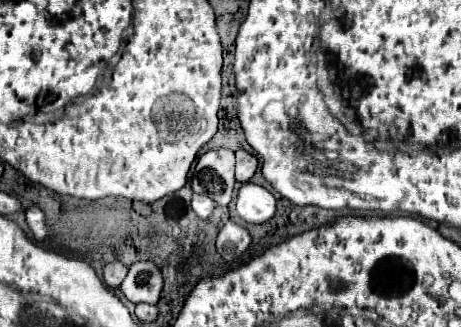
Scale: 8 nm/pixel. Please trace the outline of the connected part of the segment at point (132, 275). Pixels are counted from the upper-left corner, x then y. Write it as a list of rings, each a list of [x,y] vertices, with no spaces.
[[[140,260],[130,266],[128,276],[120,284],[120,290],[126,296],[126,300],[134,304],[140,304],[140,302],[158,304],[162,286],[164,286],[164,278],[160,268],[150,260]]]

